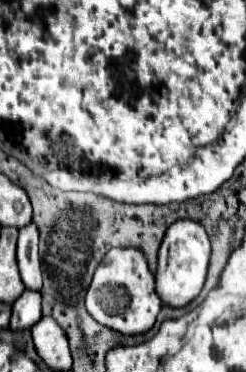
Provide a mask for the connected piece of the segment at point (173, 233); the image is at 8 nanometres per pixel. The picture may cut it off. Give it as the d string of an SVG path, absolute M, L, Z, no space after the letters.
M181 219L167 229L159 249L159 269L155 275L155 281L157 281L155 289L165 305L183 307L201 293L205 275L207 275L209 255L211 255L209 235L201 223L191 219Z

